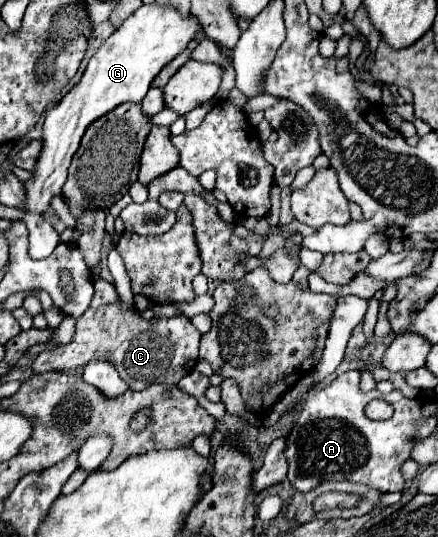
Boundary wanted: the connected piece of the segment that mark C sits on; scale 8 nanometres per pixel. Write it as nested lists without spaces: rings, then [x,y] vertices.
[[[124,301],[114,305],[102,305],[98,309],[88,309],[78,317],[76,333],[70,343],[58,345],[48,353],[40,353],[32,363],[34,373],[46,371],[80,371],[96,357],[108,357],[118,367],[120,377],[128,383],[132,391],[142,391],[154,383],[178,383],[188,375],[198,363],[198,343],[200,333],[182,315],[170,319],[142,319],[140,313],[126,305]]]

